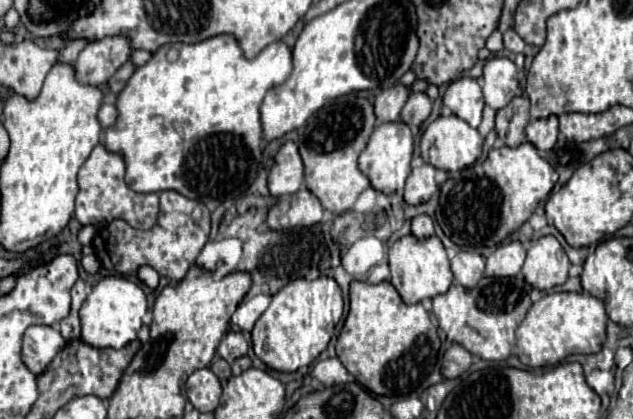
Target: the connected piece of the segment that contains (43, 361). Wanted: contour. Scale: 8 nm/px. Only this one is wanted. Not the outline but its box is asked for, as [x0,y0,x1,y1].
[23,326,65,374]

